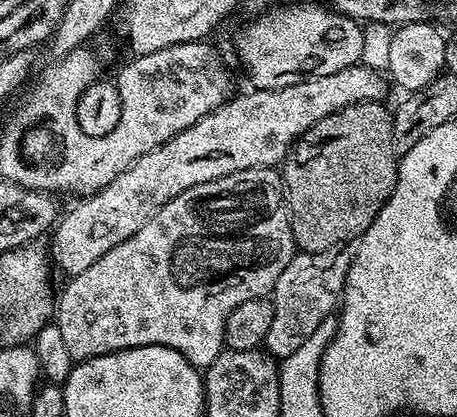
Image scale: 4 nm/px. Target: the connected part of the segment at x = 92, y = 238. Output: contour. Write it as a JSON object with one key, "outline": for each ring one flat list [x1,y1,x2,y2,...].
{"outline":[[359,62,350,67,338,70,334,74,325,76,311,76,298,82,296,85,286,86,285,89,274,90,248,90,245,96,233,95,223,107,206,114,201,120,190,128,182,130,176,137,170,138,162,146,142,154,129,168,122,170,114,182,110,182,93,196,83,197,68,213,59,217,52,236,50,247,50,260,65,272,65,277,71,278,82,274,89,266,94,266,102,254,114,250,118,242,126,242,166,202,178,198,186,190,198,186,202,182,217,180,242,170,251,168,270,168,279,165,288,154,288,149,296,143,296,139,310,130,310,126,317,124,322,118,342,110,346,106,363,104,366,100,383,101,385,77,379,71,367,68]]}

